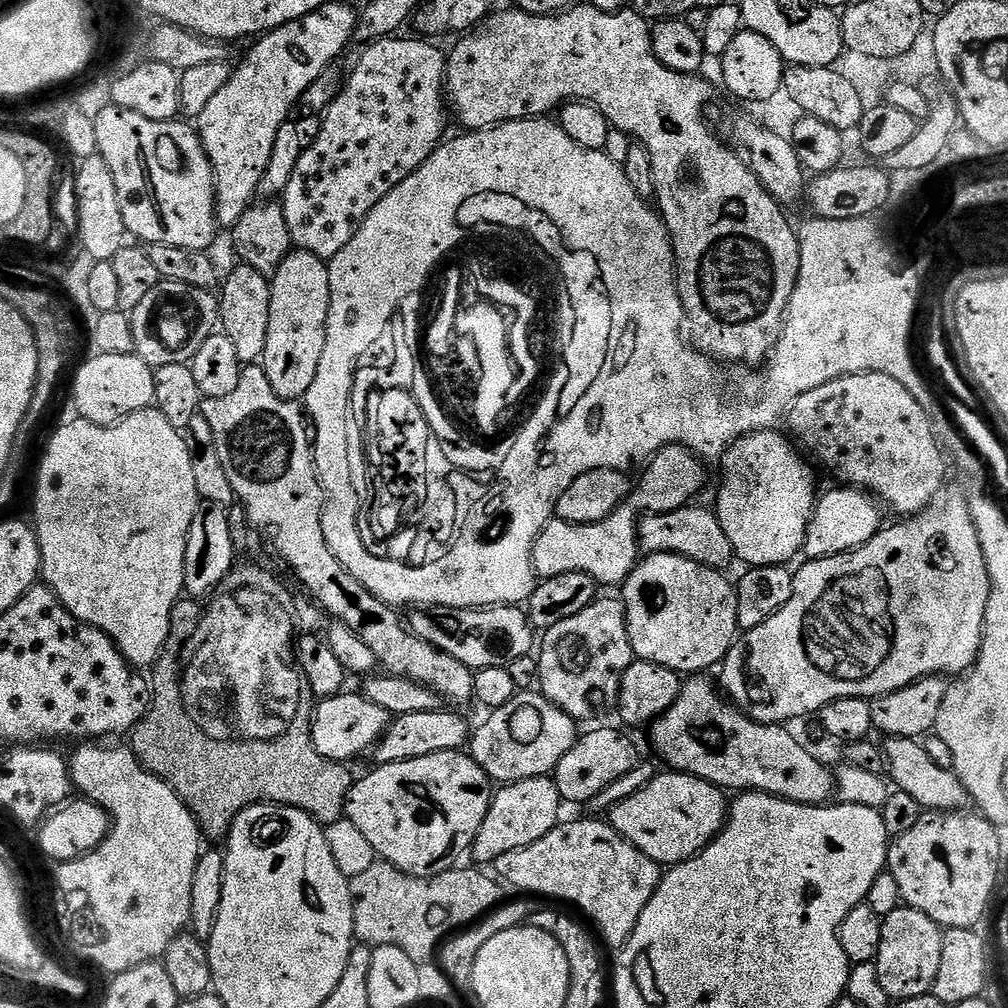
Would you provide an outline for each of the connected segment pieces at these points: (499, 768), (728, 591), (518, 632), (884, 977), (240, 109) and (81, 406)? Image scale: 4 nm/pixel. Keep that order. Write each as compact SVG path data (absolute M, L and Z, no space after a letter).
M520 690L506 706L491 709L488 721L470 736L470 755L497 785L513 784L526 778L552 776L558 762L578 739L577 721L536 690Z
M669 552L644 556L622 585L633 653L681 674L704 674L715 669L738 640L736 590L724 575Z
M498 604L483 608L440 608L416 606L406 616L406 623L422 642L430 642L438 650L458 658L470 669L502 666L507 668L514 658L529 655L534 648L534 629L528 623L528 613L523 607Z
M901 906L882 919L882 942L878 942L875 958L878 978L886 990L889 1001L899 1002L927 996L938 978L938 966L942 962L942 938L944 932L926 914Z
M329 2L294 22L265 32L245 54L244 61L233 67L226 86L210 98L206 110L202 110L198 117L198 131L216 172L216 223L221 229L235 228L244 211L257 199L262 174L266 174L266 166L270 166L270 158L274 154L274 138L278 138L278 130L282 130L284 123L290 119L293 108L308 87L337 63L336 59L343 54L348 43L353 43L357 27L358 12L348 4Z
M96 354L76 372L72 396L83 419L92 424L118 424L130 414L154 404L154 369L135 354Z

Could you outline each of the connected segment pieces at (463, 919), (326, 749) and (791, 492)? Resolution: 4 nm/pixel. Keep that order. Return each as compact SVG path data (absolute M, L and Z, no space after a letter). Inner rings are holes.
M378 862L374 866L370 866L370 870L366 870L366 874L351 877L355 939L359 943L369 946L398 946L402 950L406 950L406 954L410 954L410 958L416 964L427 965L427 960L431 956L433 959L437 955L442 941L449 933L476 924L501 903L500 888L502 889L502 884L499 879L493 878L491 875L488 877L484 873L487 871L476 866L460 867L453 866L437 876L421 878L407 876L393 864Z
M363 694L348 695L331 696L319 701L312 718L312 737L318 754L341 762L352 762L367 748L368 751L375 749L390 723L388 712L382 710L382 706L374 706L374 702L370 702Z
M783 431L781 432L751 432L749 436L743 436L742 439L733 442L722 457L724 485L716 496L714 511L720 517L722 530L726 530L726 538L730 538L735 559L745 560L745 565L753 568L775 564L788 566L796 555L801 555L806 538L806 526L818 499L816 476L812 473L811 466L800 457L801 449Z

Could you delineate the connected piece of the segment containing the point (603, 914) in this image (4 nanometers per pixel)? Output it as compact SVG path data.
M600 818L583 819L569 824L561 822L546 838L502 854L502 858L496 860L494 872L505 885L513 884L536 896L553 896L556 900L577 904L596 923L595 931L602 940L604 935L603 943L619 950L630 934L634 934L634 926L642 910L646 910L646 902L650 902L660 884L662 868L615 832L611 823Z

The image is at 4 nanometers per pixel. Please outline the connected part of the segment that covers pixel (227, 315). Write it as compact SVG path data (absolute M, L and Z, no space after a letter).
M237 263L237 268L229 276L222 280L224 293L219 293L220 319L219 327L223 335L234 342L238 350L238 358L241 365L248 366L255 362L263 361L266 350L266 334L270 334L270 298L272 297L272 285L269 277L263 276L258 270L254 270L248 264Z

